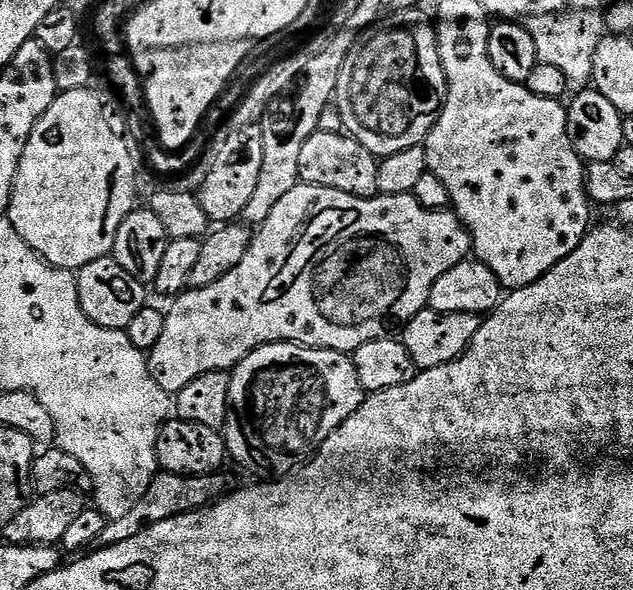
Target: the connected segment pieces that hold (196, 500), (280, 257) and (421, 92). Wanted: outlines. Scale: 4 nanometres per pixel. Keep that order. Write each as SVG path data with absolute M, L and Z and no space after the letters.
M163 470L157 471L144 496L139 497L131 505L132 508L125 516L113 519L96 538L95 543L102 548L109 548L126 538L134 538L134 534L142 534L150 526L158 522L166 522L166 518L174 518L178 514L193 512L199 508L205 508L207 504L213 504L216 500L233 491L234 483L227 476L227 471L212 472L208 476L183 476Z
M301 182L294 186L294 190L290 190L290 194L285 194L279 200L278 206L270 210L270 218L266 218L266 222L255 229L252 245L246 250L246 258L242 258L242 262L238 262L238 266L234 266L230 274L218 278L218 282L205 288L188 288L169 303L172 305L166 308L164 318L166 326L162 330L162 335L158 337L158 342L154 342L152 351L147 353L148 369L154 382L158 382L160 389L169 394L175 394L182 390L182 386L194 382L194 378L202 378L202 374L228 372L241 364L254 349L264 344L291 342L304 344L308 348L329 348L335 352L351 354L358 350L358 346L366 346L366 342L374 342L389 335L395 324L403 325L412 320L414 314L428 307L430 290L434 290L434 282L438 282L438 278L442 278L446 270L458 266L458 262L467 260L472 255L472 235L455 211L427 208L412 194L406 196L381 194L370 198L358 198L350 194L342 194L342 190L330 190L326 186L314 186Z
M407 8L385 15L363 33L350 58L346 58L346 66L342 66L334 103L342 114L344 132L354 137L362 146L366 146L366 150L370 150L373 156L383 158L390 154L398 154L398 150L406 150L410 146L423 145L437 118L440 117L447 97L448 79L440 61L437 25L428 21L424 10Z

